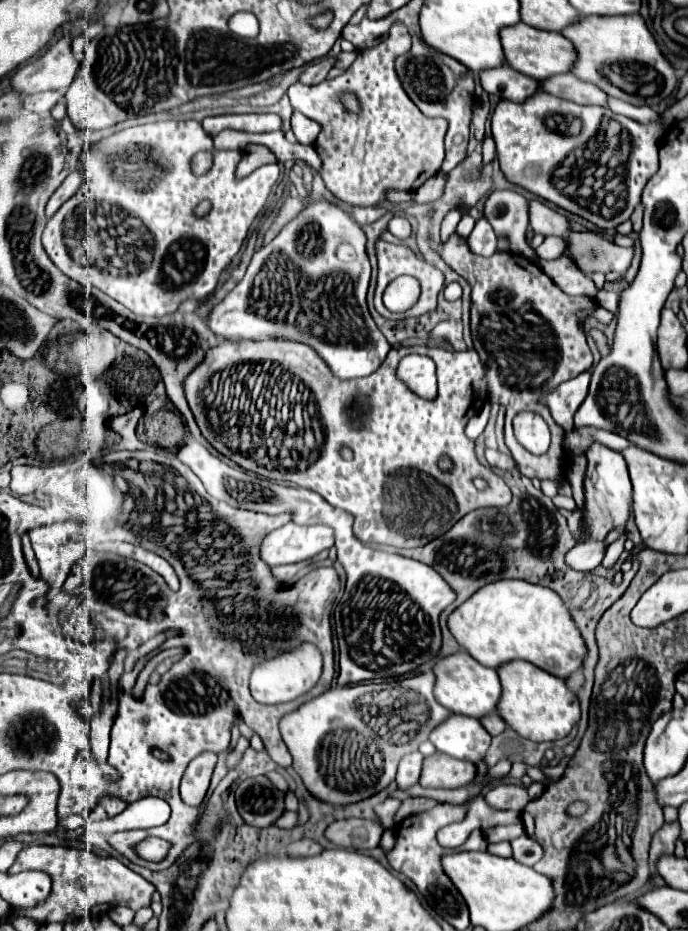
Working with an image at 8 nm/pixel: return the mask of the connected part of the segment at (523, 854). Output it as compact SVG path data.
M520 835L520 837L512 839L510 843L512 843L512 849L514 849L514 859L520 861L522 865L532 867L544 855L542 847L534 839L530 839L528 835Z

